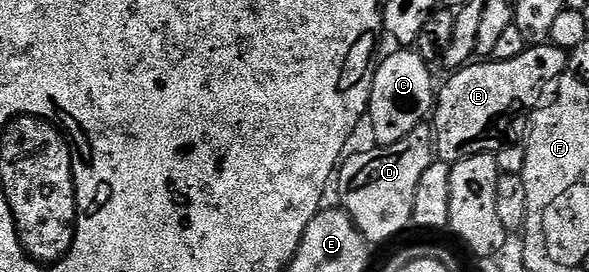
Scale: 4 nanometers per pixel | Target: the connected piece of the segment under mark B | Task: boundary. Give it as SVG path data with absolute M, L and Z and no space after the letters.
M547 43L527 46L524 52L515 57L515 59L476 61L455 70L443 89L441 86L432 113L434 146L437 158L454 164L464 160L464 158L470 158L474 154L491 152L494 146L492 146L490 138L494 135L493 125L496 119L511 112L520 111L523 108L526 108L526 111L536 109L545 98L544 91L548 85L555 84L558 78L567 72L568 68L569 54L567 50Z

